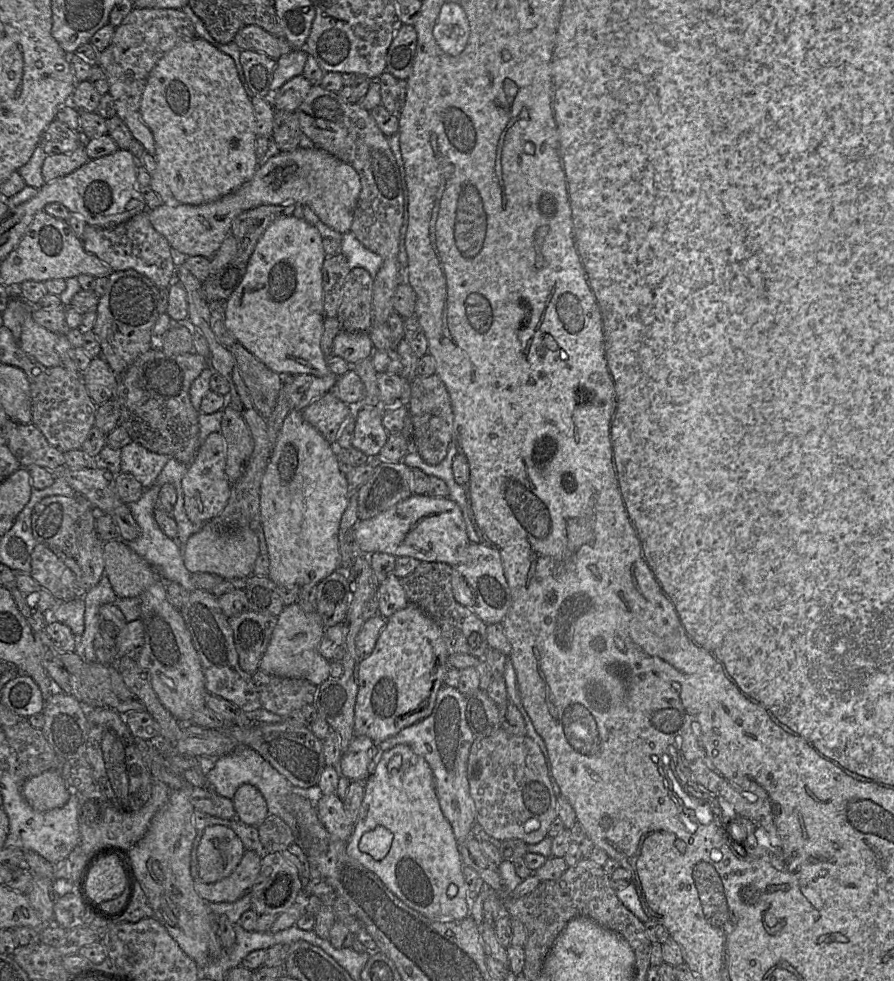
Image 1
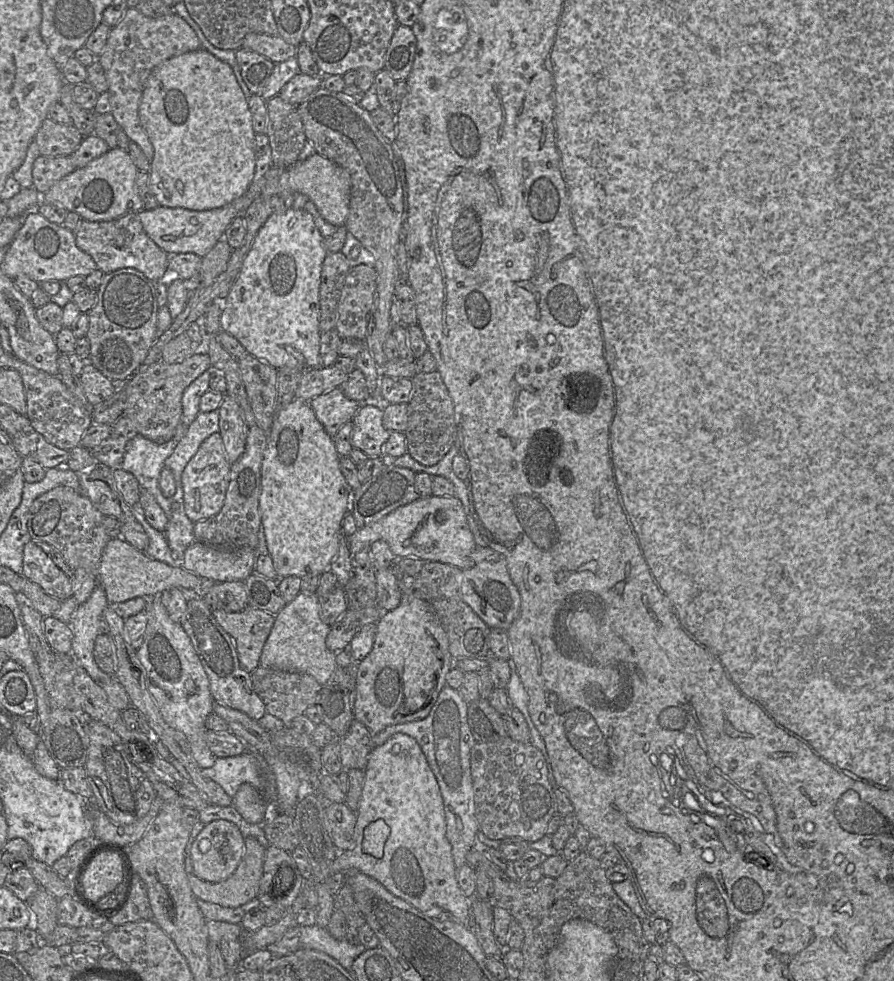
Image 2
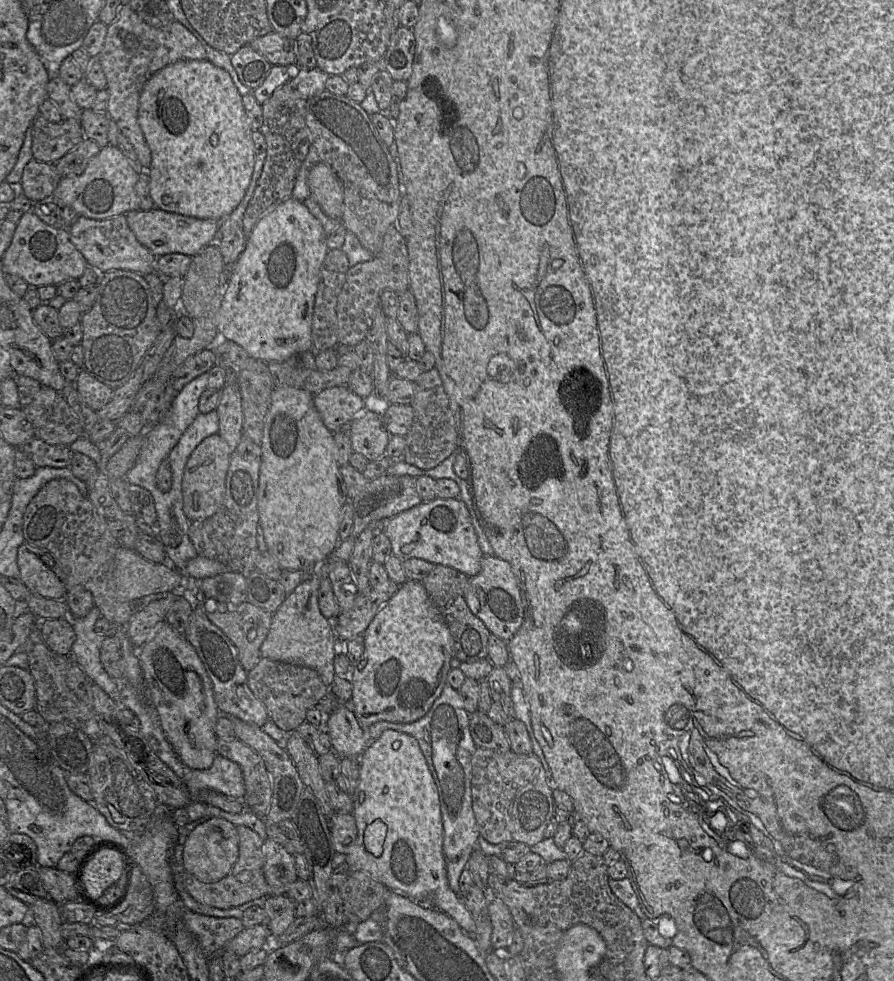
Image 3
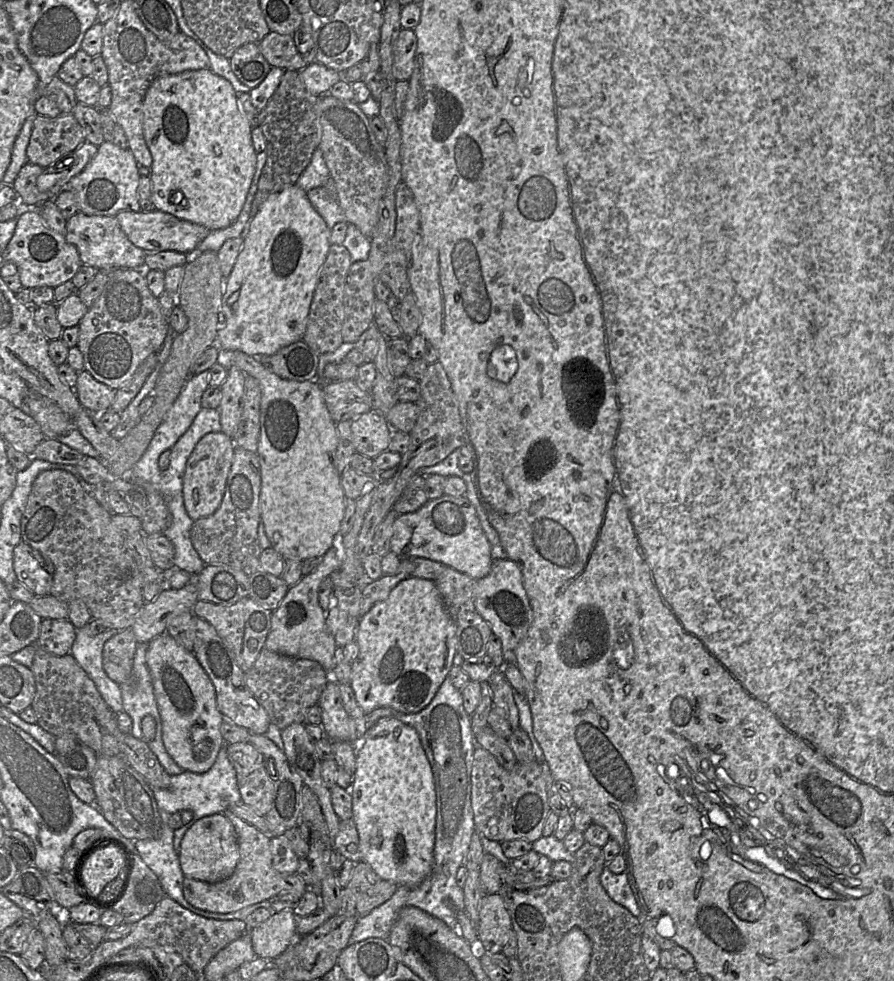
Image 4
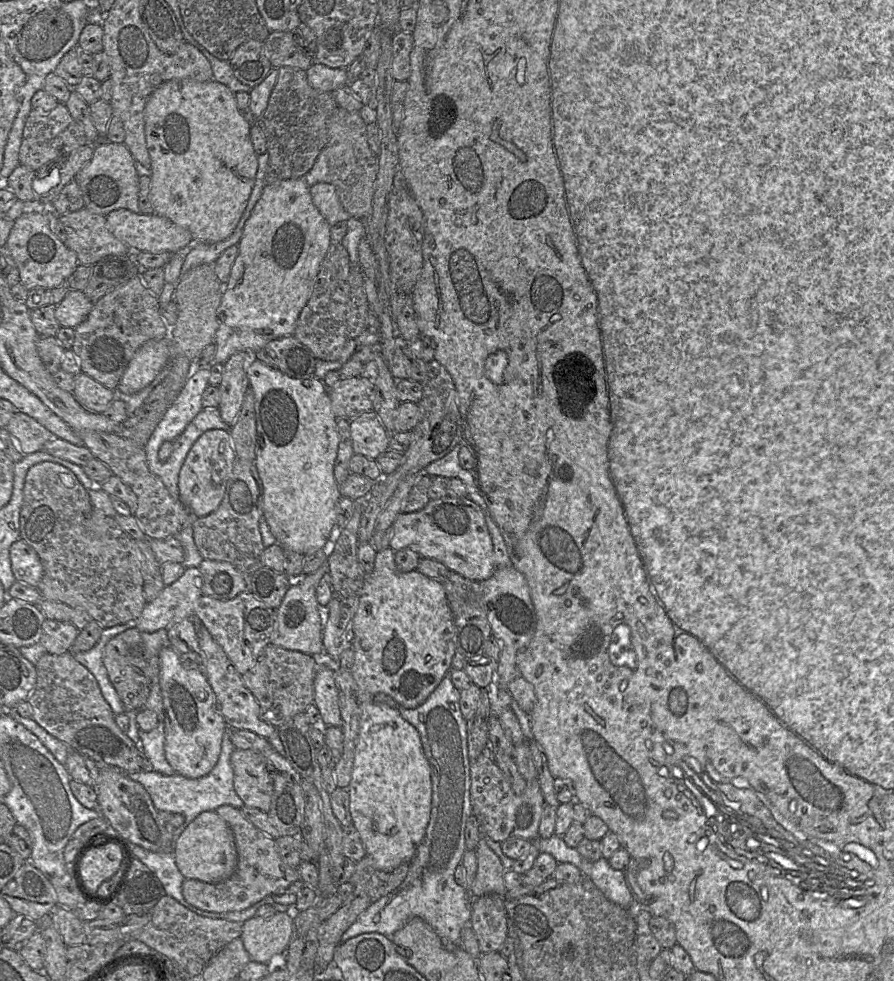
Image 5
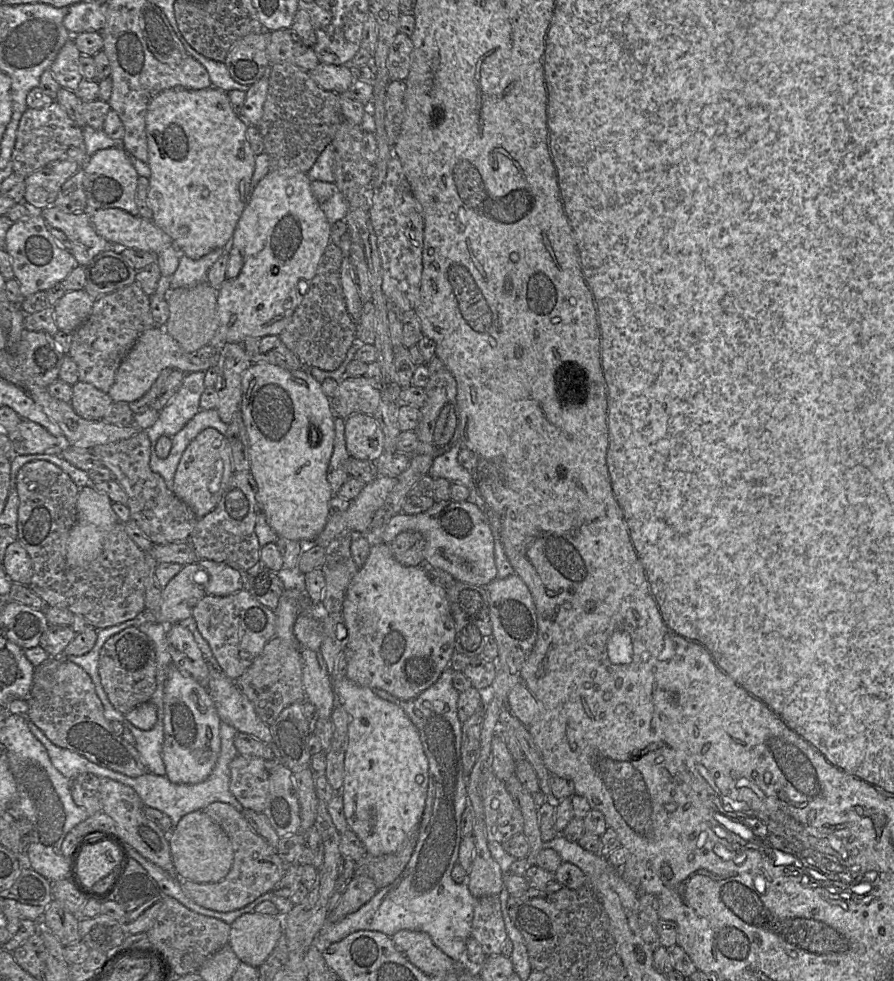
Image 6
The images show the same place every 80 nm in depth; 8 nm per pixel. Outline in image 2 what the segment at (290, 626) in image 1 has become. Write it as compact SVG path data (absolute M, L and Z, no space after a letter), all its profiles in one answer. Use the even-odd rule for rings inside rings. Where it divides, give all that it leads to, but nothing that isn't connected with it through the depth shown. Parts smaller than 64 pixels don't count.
M301 591L275 615L275 622L261 652L260 665L287 672L306 673L324 685L336 668L335 653L326 646L330 629L331 626L320 618L316 593Z

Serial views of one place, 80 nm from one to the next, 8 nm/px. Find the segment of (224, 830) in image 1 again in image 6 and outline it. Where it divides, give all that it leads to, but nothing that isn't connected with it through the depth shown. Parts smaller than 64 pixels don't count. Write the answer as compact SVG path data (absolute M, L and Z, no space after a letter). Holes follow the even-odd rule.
M197 810L183 816L169 836L171 856L176 876L196 883L217 883L229 873L234 851L224 830L204 811Z

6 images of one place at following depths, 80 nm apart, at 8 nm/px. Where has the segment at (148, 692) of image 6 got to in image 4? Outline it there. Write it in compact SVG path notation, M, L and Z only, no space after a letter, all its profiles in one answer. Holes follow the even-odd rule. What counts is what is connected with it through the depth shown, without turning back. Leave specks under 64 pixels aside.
M132 629L123 630L104 644L103 666L111 680L121 685L129 679L137 645Z

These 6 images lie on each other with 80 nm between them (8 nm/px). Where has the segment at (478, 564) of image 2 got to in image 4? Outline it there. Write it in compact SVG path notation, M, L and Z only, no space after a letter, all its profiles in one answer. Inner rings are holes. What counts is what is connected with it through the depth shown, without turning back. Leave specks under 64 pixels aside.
M508 558L494 560L490 572L476 582L474 604L477 612L490 625L493 634L501 640L504 654L512 660L514 650L526 636L531 625L530 600L519 566Z

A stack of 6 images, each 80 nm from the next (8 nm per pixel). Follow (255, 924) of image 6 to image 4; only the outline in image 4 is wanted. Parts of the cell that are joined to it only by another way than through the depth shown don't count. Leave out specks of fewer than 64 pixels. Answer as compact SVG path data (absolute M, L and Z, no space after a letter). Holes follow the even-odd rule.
M291 910L271 915L250 930L252 947L260 958L274 959L297 938L297 918Z

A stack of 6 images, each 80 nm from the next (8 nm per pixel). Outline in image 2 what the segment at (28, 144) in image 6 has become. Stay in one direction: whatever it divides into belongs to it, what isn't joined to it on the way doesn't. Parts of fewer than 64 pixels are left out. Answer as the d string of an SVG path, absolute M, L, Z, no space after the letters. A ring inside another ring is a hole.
M46 118L34 141L39 147L41 156L70 156L83 138L73 124L61 124Z

